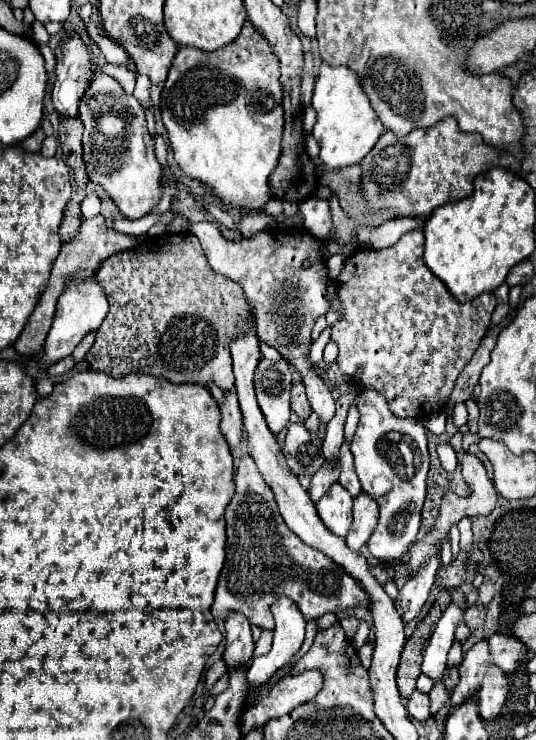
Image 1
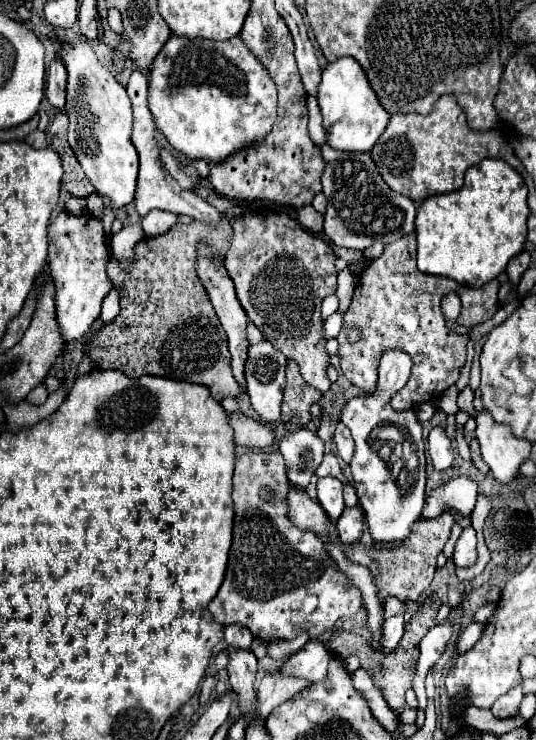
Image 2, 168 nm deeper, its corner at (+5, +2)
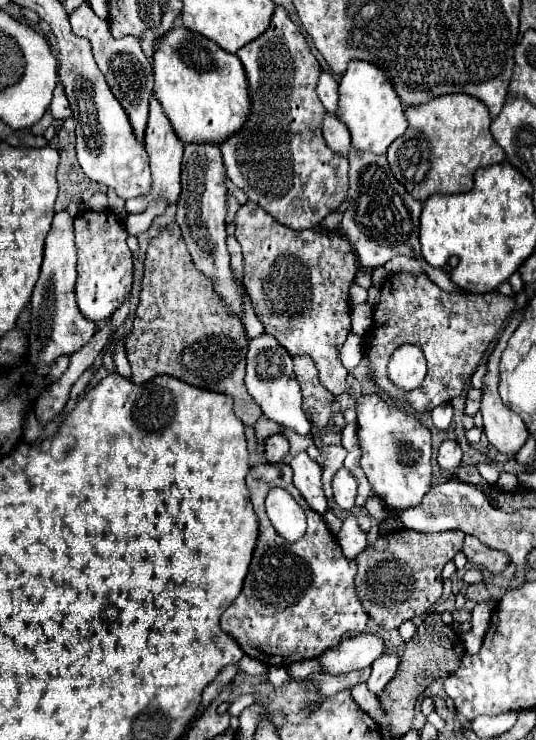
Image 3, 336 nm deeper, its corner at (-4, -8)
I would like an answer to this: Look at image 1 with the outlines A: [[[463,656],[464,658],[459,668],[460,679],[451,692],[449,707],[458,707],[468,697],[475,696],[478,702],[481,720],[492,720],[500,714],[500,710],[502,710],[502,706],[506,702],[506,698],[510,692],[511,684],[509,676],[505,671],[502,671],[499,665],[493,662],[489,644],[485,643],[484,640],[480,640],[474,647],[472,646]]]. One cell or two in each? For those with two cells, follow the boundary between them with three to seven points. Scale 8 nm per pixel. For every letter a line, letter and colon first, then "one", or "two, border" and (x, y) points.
A: one

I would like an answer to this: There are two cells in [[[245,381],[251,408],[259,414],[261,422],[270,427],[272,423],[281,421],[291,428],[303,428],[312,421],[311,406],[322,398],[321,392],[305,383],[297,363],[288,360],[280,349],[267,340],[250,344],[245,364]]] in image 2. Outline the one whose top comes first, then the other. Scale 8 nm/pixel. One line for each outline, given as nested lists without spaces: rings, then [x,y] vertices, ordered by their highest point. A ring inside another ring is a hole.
[[[264,340],[258,344],[250,344],[245,364],[246,393],[251,400],[251,408],[259,414],[261,422],[272,426],[280,421],[284,390],[286,387],[287,358],[272,342]]]
[[[287,360],[286,387],[280,421],[291,428],[303,428],[312,421],[311,406],[317,404],[321,398],[321,392],[305,383],[297,363]]]

